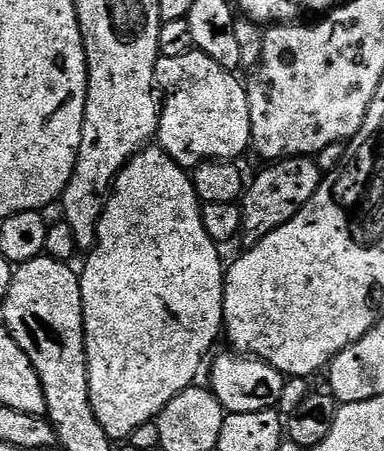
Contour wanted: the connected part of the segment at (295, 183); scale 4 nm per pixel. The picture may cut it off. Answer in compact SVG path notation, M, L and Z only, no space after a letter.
M315 158L282 159L273 162L256 180L247 184L242 196L242 210L244 213L243 238L248 238L249 244L257 243L266 233L286 225L301 211L314 197L320 187L322 172L316 164Z

